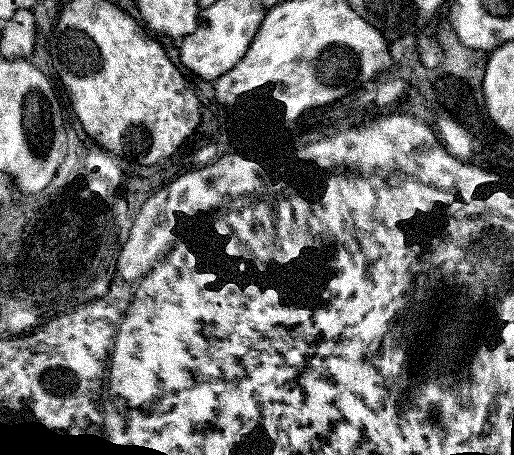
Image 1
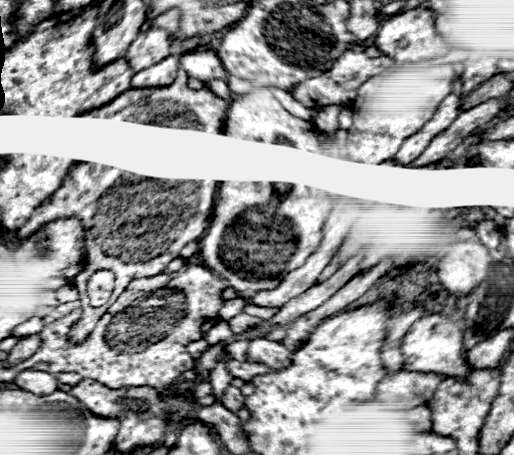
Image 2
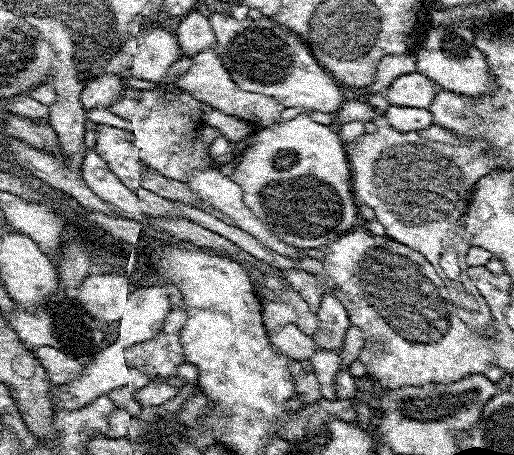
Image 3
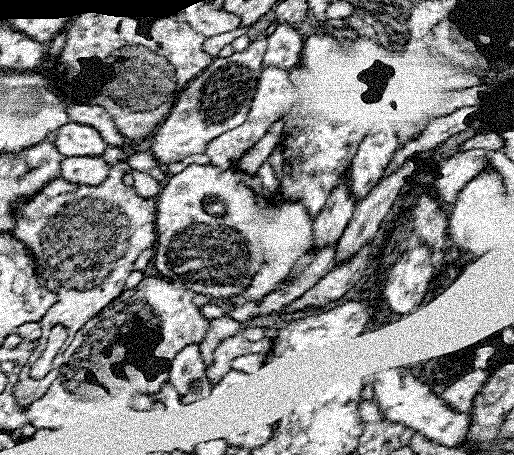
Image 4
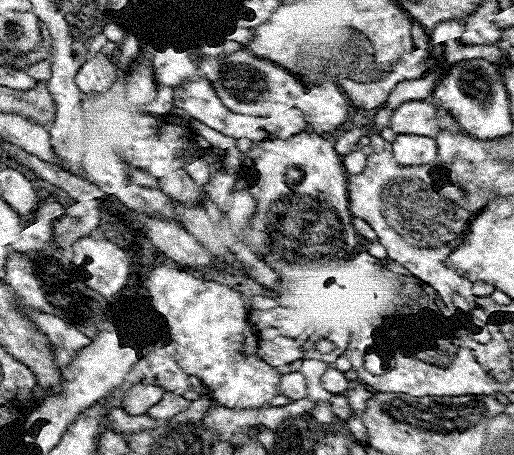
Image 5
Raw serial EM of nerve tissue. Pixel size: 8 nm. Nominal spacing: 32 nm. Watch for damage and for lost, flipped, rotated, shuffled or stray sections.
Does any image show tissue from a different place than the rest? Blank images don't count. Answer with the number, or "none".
1

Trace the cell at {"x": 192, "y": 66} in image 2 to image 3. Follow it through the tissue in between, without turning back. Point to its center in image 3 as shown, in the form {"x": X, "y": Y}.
{"x": 355, "y": 111}

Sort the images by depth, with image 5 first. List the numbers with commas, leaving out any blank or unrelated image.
5, 4, 3, 2

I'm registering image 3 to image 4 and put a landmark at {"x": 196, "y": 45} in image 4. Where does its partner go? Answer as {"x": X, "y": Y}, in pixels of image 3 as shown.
{"x": 284, "y": 0}

